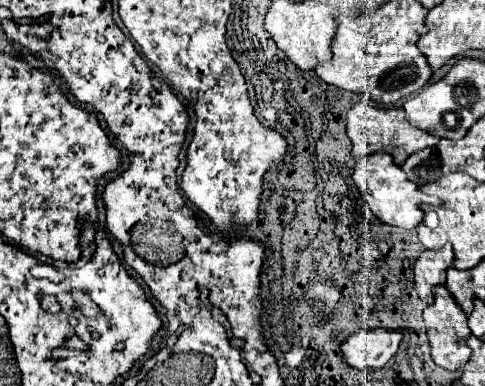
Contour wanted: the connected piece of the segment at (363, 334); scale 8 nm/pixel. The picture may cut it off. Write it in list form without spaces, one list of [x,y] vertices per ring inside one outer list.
[[[360,330],[342,344],[342,352],[350,366],[358,370],[378,370],[396,354],[400,342],[400,330]]]

